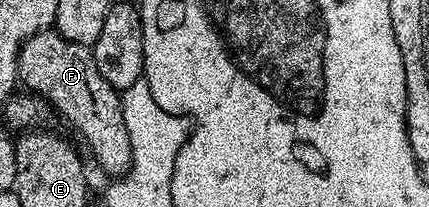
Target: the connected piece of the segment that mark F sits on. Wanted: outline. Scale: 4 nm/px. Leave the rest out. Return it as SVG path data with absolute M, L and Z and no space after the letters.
M55 29L39 31L20 46L18 79L29 92L35 93L64 114L73 129L84 138L90 154L108 177L123 177L132 166L130 133L126 133L126 117L120 100L121 92L115 91L98 73L92 49L86 43L71 43Z

